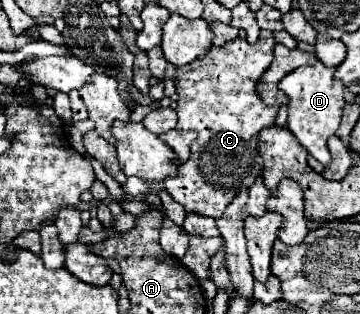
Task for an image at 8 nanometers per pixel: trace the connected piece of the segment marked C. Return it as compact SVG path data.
M261 29L257 43L247 43L245 33L225 43L223 47L211 45L203 59L193 61L177 69L177 129L195 131L197 139L191 145L191 157L179 165L177 175L173 179L165 179L165 191L185 207L187 213L199 213L205 217L221 217L225 207L237 197L241 189L249 189L261 175L263 175L263 157L259 155L259 131L273 125L279 105L263 103L261 95L257 93L257 83L269 69L273 61L273 47L275 37L271 31Z

